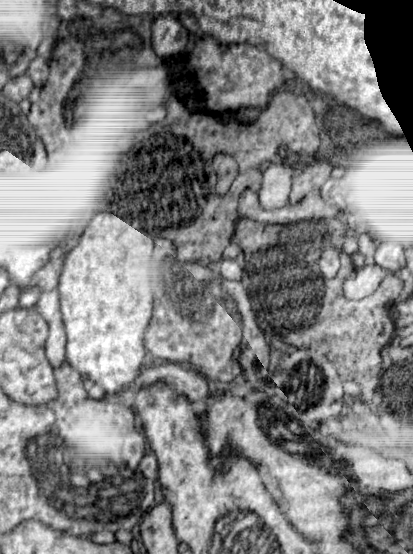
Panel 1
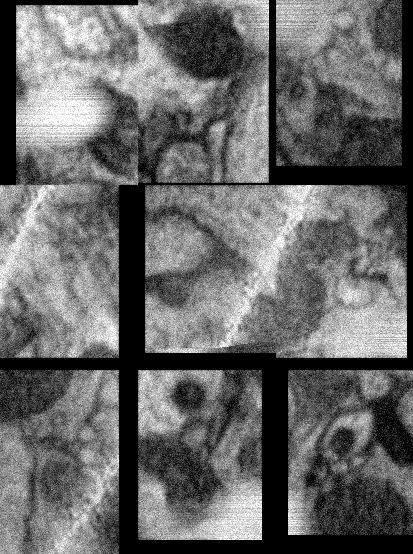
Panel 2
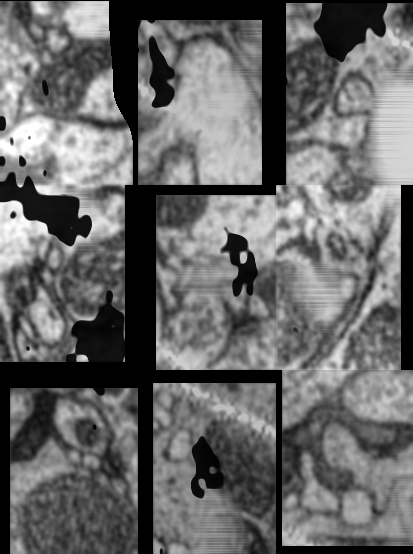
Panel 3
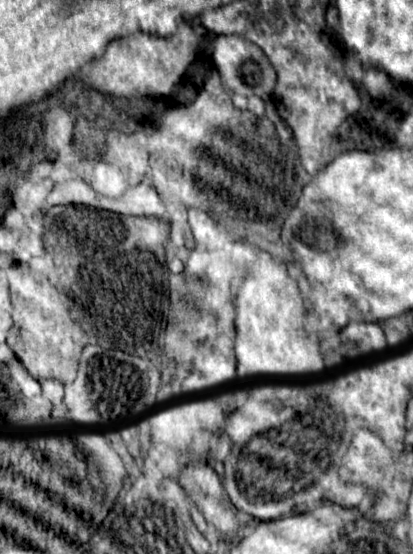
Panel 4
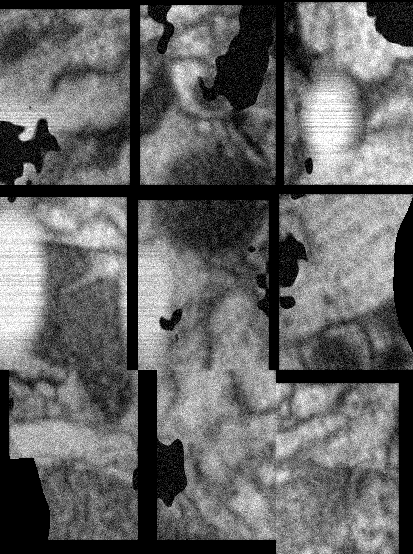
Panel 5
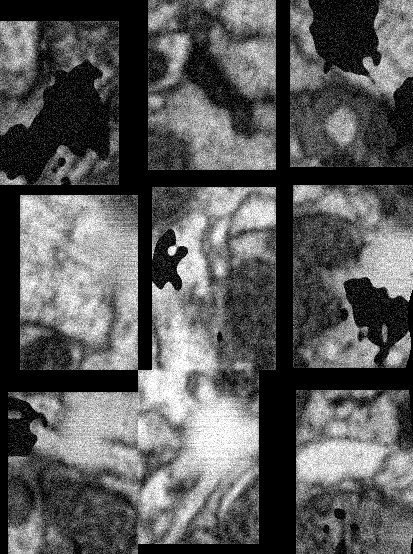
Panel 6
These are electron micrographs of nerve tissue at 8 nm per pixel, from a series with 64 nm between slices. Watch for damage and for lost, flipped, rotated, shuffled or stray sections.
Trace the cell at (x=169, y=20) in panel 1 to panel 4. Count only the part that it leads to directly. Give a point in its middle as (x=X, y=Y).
(x=233, y=20)

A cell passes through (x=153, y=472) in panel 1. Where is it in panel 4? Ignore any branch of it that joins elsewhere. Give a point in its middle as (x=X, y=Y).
(x=225, y=445)

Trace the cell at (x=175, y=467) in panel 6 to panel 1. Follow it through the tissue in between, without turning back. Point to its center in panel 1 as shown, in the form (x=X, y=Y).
(x=161, y=545)

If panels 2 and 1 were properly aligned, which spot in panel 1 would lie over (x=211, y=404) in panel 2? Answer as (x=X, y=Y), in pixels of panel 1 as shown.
(x=30, y=62)

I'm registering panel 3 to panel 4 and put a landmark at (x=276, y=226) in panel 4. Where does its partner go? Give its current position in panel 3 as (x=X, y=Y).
(x=225, y=27)

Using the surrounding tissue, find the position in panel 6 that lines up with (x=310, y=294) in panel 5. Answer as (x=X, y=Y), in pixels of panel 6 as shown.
(x=69, y=294)

